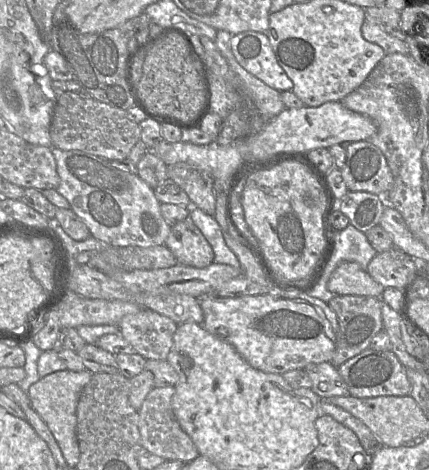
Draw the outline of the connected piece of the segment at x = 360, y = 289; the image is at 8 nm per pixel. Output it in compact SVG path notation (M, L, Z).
M342 262L332 273L327 288L335 295L382 298L384 287L355 262Z

